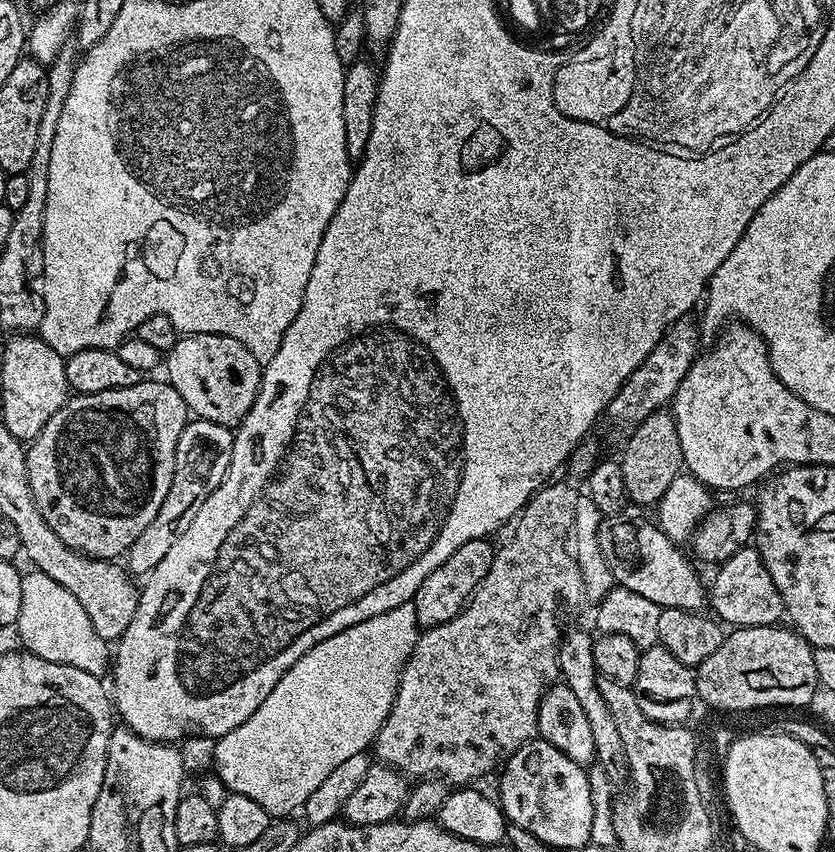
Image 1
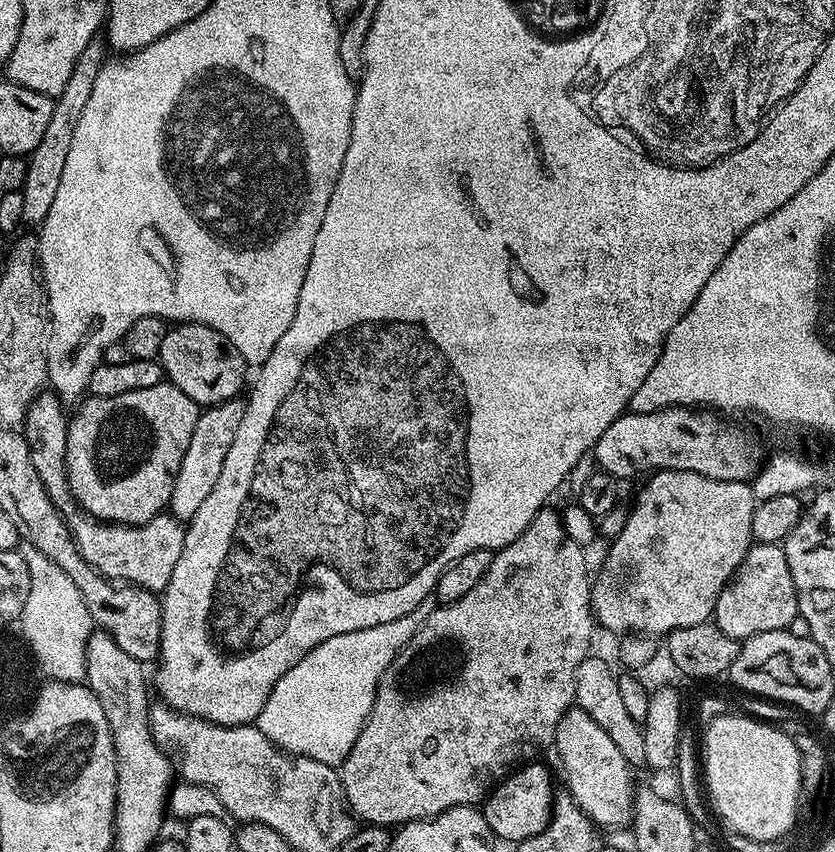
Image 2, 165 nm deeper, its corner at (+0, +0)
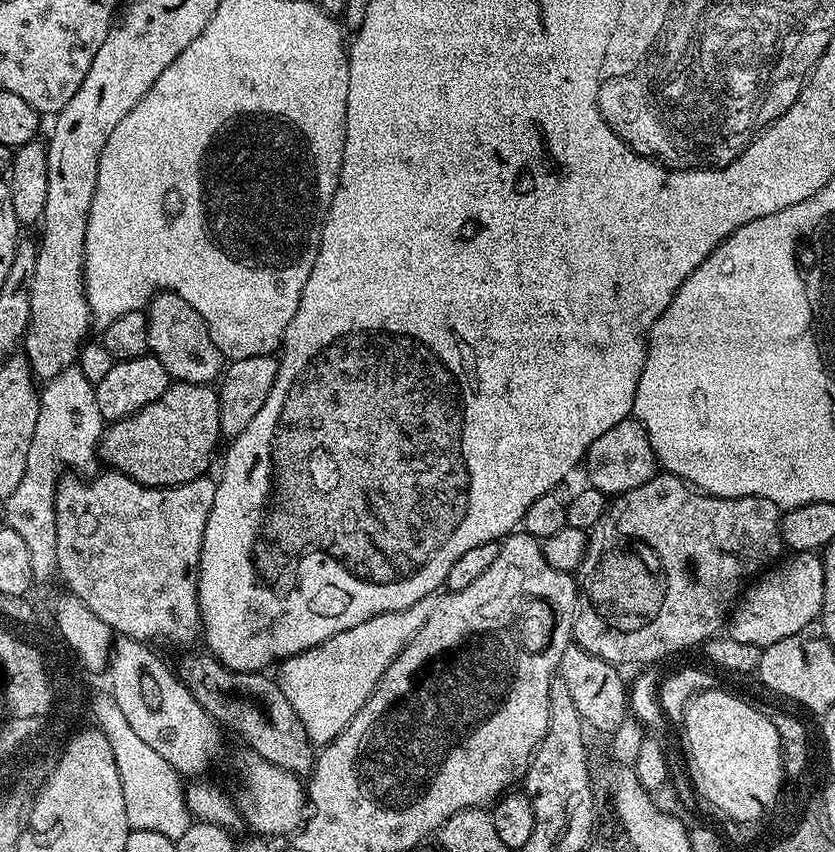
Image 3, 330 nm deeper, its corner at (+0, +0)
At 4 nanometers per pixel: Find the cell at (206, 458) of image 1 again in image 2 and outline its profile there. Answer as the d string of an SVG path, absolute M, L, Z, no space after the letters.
M237 398L205 407L201 411L198 426L194 426L194 434L190 437L190 446L186 446L186 458L182 458L182 466L174 478L174 490L168 499L168 508L177 520L192 520L194 514L198 514L198 506L202 506L210 490L214 490L218 474L222 474L222 462L226 462L230 442L234 442L234 434L242 422L244 406L245 401Z

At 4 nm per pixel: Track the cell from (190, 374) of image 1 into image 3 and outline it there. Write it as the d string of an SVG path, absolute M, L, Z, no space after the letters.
M158 292L152 297L146 311L151 355L156 356L162 366L166 366L173 381L211 385L221 375L222 357L218 346L214 346L202 314L198 314L198 310L194 310L186 298L178 298L178 294L173 292Z

